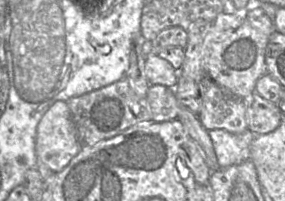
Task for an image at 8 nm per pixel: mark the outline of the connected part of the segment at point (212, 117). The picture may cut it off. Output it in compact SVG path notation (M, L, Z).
M205 76L199 83L202 108L198 118L209 131L222 129L240 134L248 129L246 100L243 100Z

